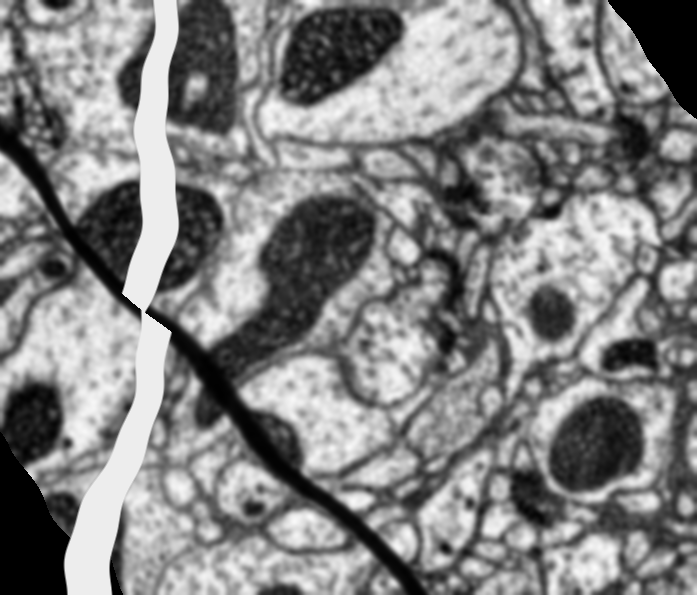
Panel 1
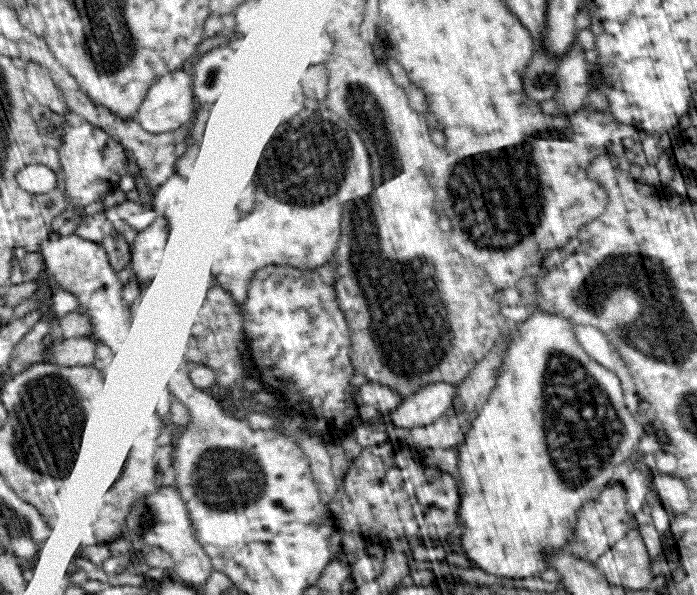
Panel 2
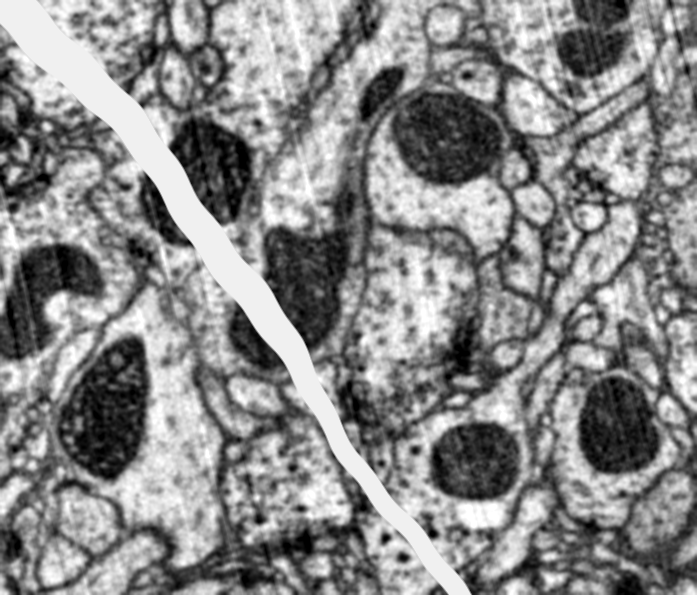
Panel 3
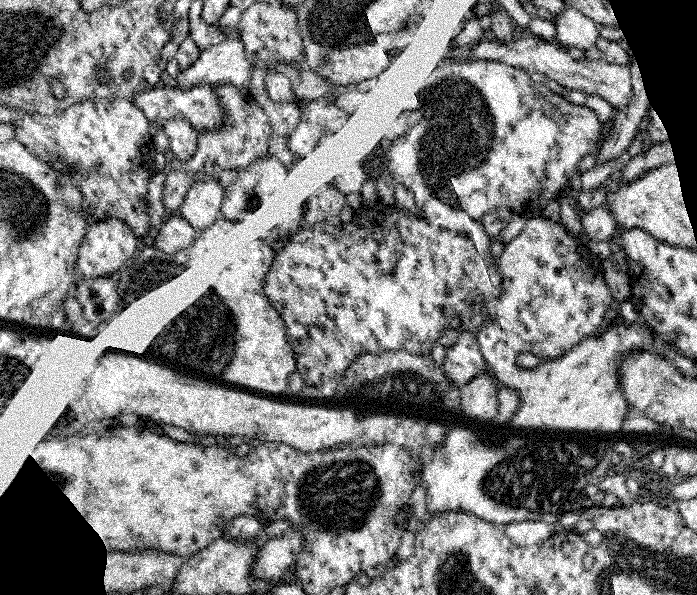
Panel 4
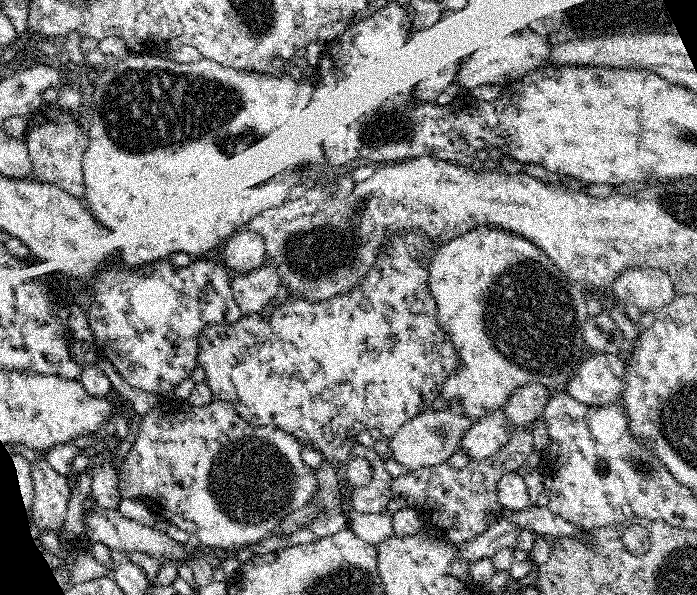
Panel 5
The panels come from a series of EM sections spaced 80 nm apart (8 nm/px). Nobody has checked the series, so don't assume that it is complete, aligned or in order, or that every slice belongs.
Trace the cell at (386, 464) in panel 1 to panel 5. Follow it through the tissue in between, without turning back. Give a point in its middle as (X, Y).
(430, 439)

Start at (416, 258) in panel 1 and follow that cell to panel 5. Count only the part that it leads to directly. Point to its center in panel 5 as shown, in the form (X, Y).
(255, 290)

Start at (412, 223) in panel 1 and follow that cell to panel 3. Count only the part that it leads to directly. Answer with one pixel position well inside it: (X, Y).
(261, 397)

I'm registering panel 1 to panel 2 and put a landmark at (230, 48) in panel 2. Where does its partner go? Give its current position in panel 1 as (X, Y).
(218, 500)

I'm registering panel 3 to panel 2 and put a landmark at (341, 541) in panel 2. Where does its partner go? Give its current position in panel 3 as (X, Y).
(351, 535)

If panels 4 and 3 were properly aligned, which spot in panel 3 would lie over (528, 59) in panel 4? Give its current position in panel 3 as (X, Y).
(505, 550)

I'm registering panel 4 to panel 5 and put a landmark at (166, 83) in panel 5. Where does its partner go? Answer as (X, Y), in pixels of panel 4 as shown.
(545, 503)

